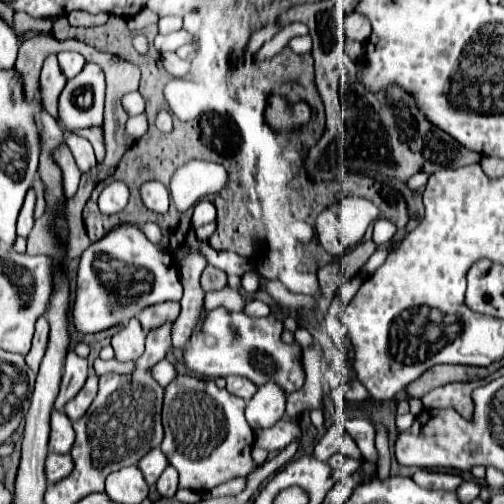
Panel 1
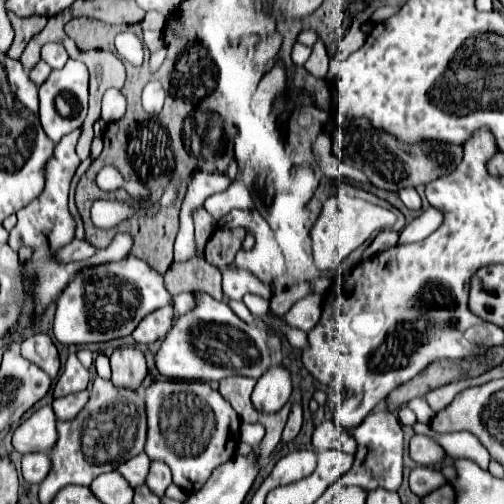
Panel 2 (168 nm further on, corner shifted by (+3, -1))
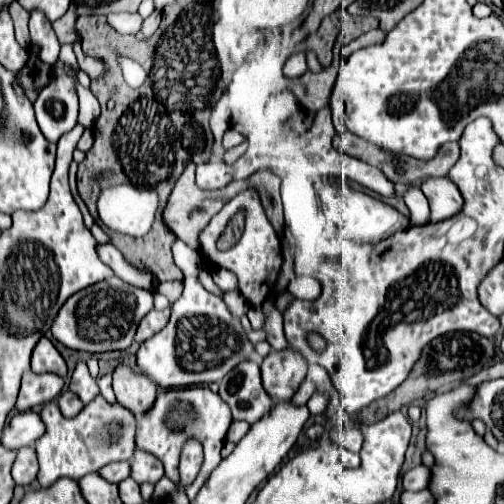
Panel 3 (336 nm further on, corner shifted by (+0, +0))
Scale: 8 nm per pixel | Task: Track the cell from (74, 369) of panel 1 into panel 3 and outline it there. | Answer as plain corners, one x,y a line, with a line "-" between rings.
83,361
77,365
77,369
75,369
73,377
71,377
71,385
69,385
69,389
71,389
73,393
77,393
77,395
79,395
79,399
83,401
83,405
91,403
91,401
99,395
97,381
89,375
87,365
85,365

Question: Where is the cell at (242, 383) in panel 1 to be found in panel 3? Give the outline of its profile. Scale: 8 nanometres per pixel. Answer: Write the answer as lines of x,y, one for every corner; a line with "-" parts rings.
253,359
241,361
221,379
219,395
229,405
233,419
243,419
247,423
255,423
259,417
267,415
273,403
261,385
259,365

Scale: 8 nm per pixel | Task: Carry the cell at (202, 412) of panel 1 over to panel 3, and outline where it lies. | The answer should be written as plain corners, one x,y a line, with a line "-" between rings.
187,387
187,389
161,389
159,397
155,401
155,409
147,413
147,417
141,417
137,421
137,435
135,435
135,445
137,449
143,449
151,455
155,455
163,465
165,465
165,475
177,483
179,481
179,453
183,447
183,441
187,437
197,437
203,443
205,449
205,461
203,467
193,481
185,489
187,497
193,501
211,471
221,463
221,447
225,443
227,429
231,425
231,411
225,405
225,401
213,393
209,387

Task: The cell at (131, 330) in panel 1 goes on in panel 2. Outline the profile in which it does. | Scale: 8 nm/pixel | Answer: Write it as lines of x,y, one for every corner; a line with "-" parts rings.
134,346
114,350
110,356
110,364
112,364
112,382
116,386
138,388
148,372
144,354

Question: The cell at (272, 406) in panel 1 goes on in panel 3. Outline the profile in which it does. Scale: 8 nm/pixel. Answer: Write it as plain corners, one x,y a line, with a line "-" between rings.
295,349
271,351
261,363
263,387
275,401
289,401
307,373
307,359

